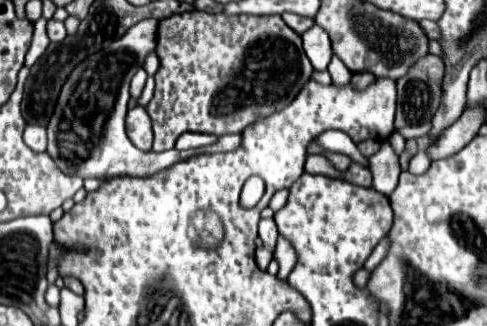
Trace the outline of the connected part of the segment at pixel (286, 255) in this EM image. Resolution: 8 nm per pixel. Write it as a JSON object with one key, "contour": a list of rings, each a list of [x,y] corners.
{"contour":[[[279,236],[277,248],[275,248],[275,260],[279,262],[279,274],[277,274],[277,276],[279,276],[279,280],[287,278],[287,276],[289,276],[289,272],[293,270],[295,262],[297,262],[297,256],[295,256],[293,246],[291,246],[285,238],[281,238],[281,236]]]}

